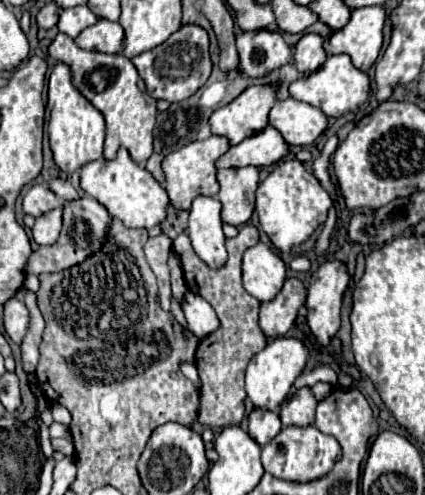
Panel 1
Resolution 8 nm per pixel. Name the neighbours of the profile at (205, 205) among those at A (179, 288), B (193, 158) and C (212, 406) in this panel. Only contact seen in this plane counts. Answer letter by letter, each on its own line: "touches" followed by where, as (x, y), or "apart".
A: apart
B: touches (198, 197)
C: touches (201, 259)

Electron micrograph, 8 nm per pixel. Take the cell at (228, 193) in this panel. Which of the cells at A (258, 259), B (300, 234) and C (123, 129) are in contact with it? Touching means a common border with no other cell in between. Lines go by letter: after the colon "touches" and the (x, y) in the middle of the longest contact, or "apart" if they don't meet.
A: apart
B: touches (254, 195)
C: apart

